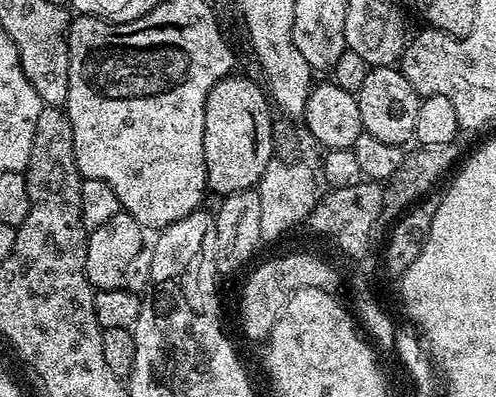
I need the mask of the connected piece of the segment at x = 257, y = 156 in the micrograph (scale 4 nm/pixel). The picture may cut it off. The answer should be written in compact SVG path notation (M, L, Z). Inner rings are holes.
M228 76L213 84L205 100L205 168L207 189L212 195L256 189L273 157L273 110L268 95L253 79L235 77Z

